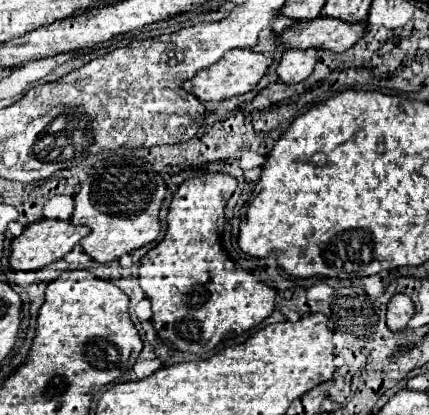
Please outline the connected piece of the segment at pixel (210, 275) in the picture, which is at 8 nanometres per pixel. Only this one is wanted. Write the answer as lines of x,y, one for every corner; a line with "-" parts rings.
212,173
210,177
198,183
184,181
172,199
172,205
166,217
168,229
166,229
164,239
140,259
138,281
152,303
152,311
154,311
152,325
158,337
166,343
172,343
172,347
178,351
204,355
212,351
226,335
244,333
256,327
274,309
276,291
260,283
253,272
242,268
236,269
238,263
231,260
221,245
224,207
234,191
236,191
236,179
224,173

